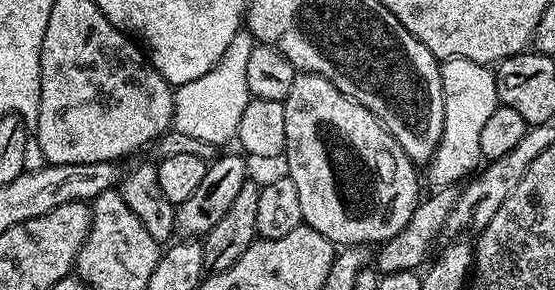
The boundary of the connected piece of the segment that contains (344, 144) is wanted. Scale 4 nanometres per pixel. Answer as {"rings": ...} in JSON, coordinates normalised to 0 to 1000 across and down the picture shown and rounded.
{"rings":[[[542,248],[532,252],[526,303],[519,303],[519,331],[515,348],[508,355],[508,369],[512,372],[512,469],[515,472],[514,597],[526,621],[526,634],[533,634],[533,666],[541,676],[541,731],[550,776],[560,779],[569,800],[577,800],[577,814],[584,814],[591,831],[607,841],[611,852],[620,852],[686,841],[699,831],[706,814],[714,814],[714,800],[721,800],[739,769],[742,731],[753,714],[757,693],[753,600],[746,590],[751,586],[748,562],[741,559],[739,541],[724,521],[721,497],[714,497],[714,483],[692,445],[685,414],[677,400],[670,400],[670,386],[663,386],[663,372],[656,372],[649,359],[641,359],[641,345],[620,331],[620,317],[613,317],[613,303],[605,303],[591,276],[584,276],[584,262]]]}

